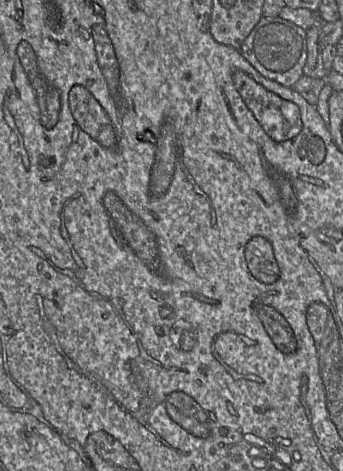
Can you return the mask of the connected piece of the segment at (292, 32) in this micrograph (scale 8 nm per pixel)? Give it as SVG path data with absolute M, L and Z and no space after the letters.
M263 16L240 47L242 55L266 78L293 87L304 75L307 61L307 30L281 16Z

